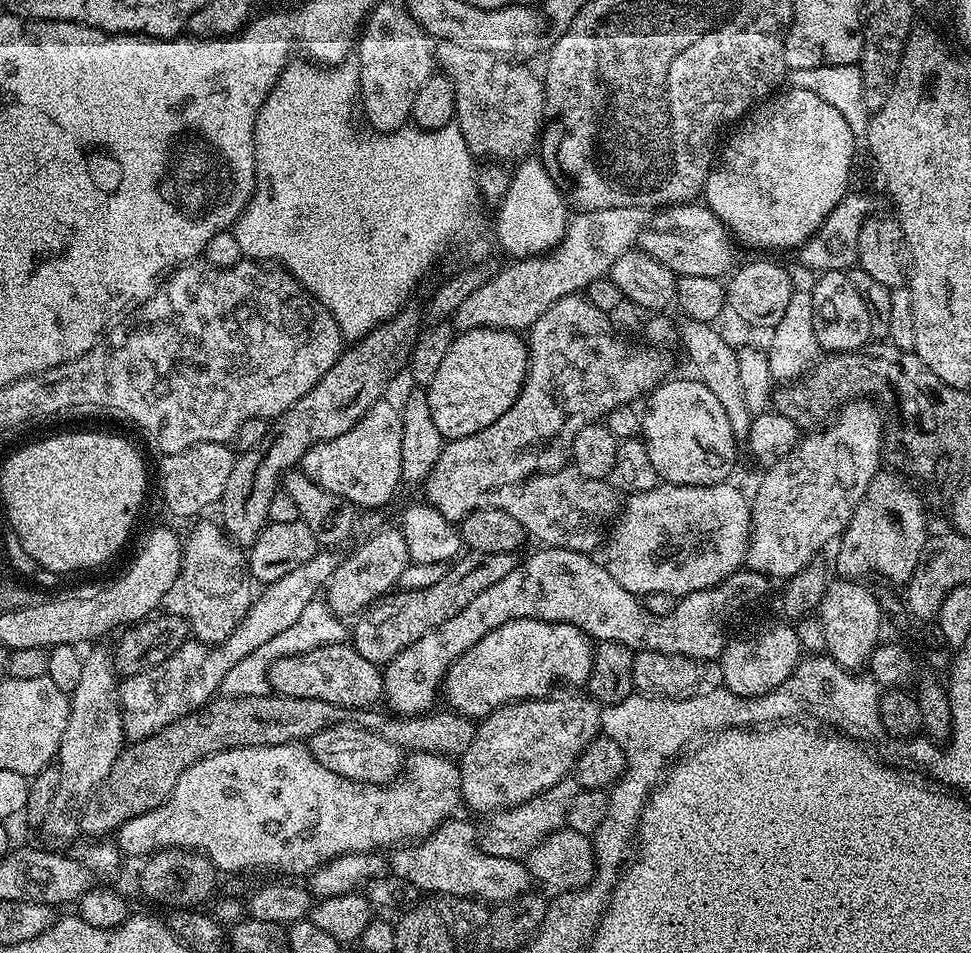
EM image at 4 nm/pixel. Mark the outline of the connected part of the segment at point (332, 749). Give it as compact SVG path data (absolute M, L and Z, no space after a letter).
M341 722L322 730L310 741L312 753L326 766L342 778L350 778L359 784L391 784L401 775L406 763L405 753L398 746L386 742L378 734L360 728L357 724Z

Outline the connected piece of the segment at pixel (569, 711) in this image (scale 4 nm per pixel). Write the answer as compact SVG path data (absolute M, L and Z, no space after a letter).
M587 695L568 696L565 700L552 700L553 698L541 698L539 700L519 700L516 704L507 704L498 710L494 710L490 715L485 716L483 720L476 724L476 737L468 749L464 751L463 756L459 757L460 766L460 794L465 805L469 804L476 812L488 812L495 814L506 808L517 808L519 804L525 804L527 800L533 800L534 797L550 790L558 782L565 780L575 769L578 758L588 746L593 738L601 735L602 725L600 722L601 705Z

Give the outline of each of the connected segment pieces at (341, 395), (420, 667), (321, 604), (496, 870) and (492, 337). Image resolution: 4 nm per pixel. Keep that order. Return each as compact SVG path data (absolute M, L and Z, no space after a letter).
M412 306L401 308L399 314L384 324L379 324L370 334L366 334L361 340L355 341L351 346L345 347L340 357L330 366L330 370L316 383L311 390L294 406L290 406L275 421L270 432L270 439L263 449L264 456L259 456L259 451L240 452L236 456L234 466L230 470L230 479L226 481L226 490L222 494L218 505L219 511L224 511L222 527L237 544L250 546L258 538L258 534L270 522L270 502L274 502L274 494L281 491L284 476L293 471L299 465L300 459L315 444L326 442L330 438L338 438L338 434L346 434L355 424L374 406L376 401L385 395L384 387L392 380L392 375L399 368L405 367L406 361L411 357L412 347L416 344L416 337L422 331L422 316L419 311L415 312Z
M546 547L536 551L540 552L521 559L502 582L494 582L490 590L482 590L466 610L458 610L454 618L418 638L414 646L406 646L398 658L386 665L382 672L383 699L386 704L388 700L387 707L395 715L423 716L433 711L437 707L436 696L438 700L452 664L466 654L470 646L482 642L490 630L498 630L498 626L518 618L569 624L585 632L593 641L613 640L635 653L657 652L719 661L724 645L730 639L728 623L743 608L762 599L770 584L769 577L760 572L741 570L718 586L683 597L670 615L655 616L650 614L641 597L618 586L603 563L589 553Z
M323 599L311 600L306 606L306 610L302 610L298 622L294 622L294 626L282 630L282 634L270 638L270 642L266 642L266 646L258 646L258 650L254 650L254 654L246 654L246 658L242 658L242 662L233 666L230 674L226 674L226 678L220 684L220 692L225 696L269 695L268 669L273 660L283 656L296 656L299 652L309 652L327 644L345 643L346 628L344 632L344 624L345 621L337 616Z
M449 818L436 831L419 842L400 846L391 853L391 875L402 878L422 894L463 896L483 900L489 905L506 904L516 900L533 887L527 863L486 854L478 839L478 828L468 820Z
M469 328L453 339L442 366L438 366L438 374L434 374L434 382L426 388L434 426L438 426L445 441L466 438L486 430L486 426L498 422L498 418L514 406L528 373L528 345L516 336L519 335L507 328Z

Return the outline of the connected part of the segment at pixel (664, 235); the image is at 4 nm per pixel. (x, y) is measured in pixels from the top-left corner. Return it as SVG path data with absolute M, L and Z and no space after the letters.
M703 202L674 204L659 211L640 229L639 251L658 258L677 276L695 274L701 278L724 278L737 267L734 239L728 227Z

